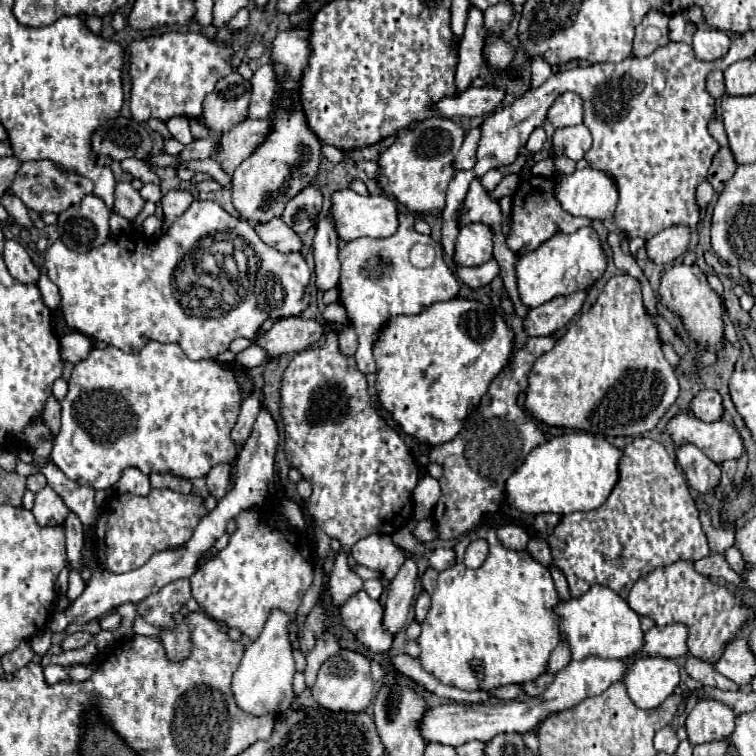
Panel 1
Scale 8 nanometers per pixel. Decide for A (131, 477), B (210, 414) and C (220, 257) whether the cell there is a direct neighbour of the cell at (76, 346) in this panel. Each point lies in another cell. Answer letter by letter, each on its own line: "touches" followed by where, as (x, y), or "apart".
A: apart
B: touches (85, 357)
C: touches (83, 334)

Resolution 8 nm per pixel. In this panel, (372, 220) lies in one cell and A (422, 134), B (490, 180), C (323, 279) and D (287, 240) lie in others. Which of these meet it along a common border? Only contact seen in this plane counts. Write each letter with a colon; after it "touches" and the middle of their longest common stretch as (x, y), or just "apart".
A: touches (392, 197)
B: apart
C: touches (335, 227)
D: apart

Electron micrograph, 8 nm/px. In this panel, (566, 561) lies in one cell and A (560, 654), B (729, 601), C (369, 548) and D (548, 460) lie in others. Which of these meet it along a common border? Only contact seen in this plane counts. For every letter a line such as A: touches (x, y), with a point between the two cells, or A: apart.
A: apart
B: touches (654, 570)
C: apart
D: touches (608, 494)

